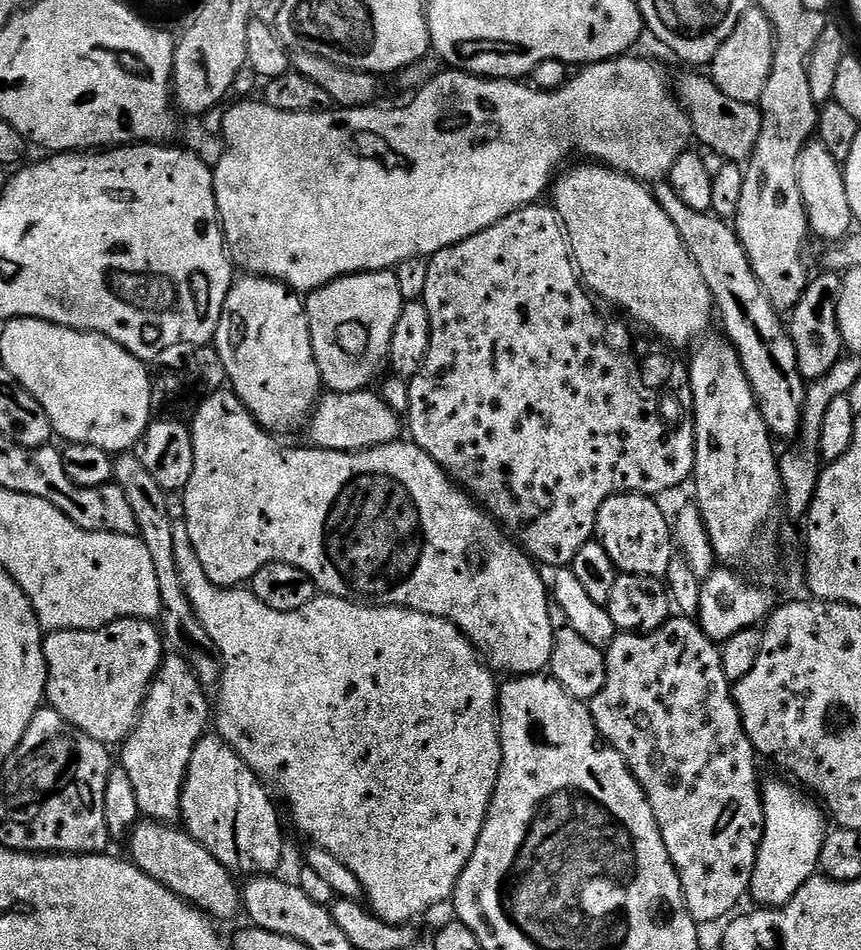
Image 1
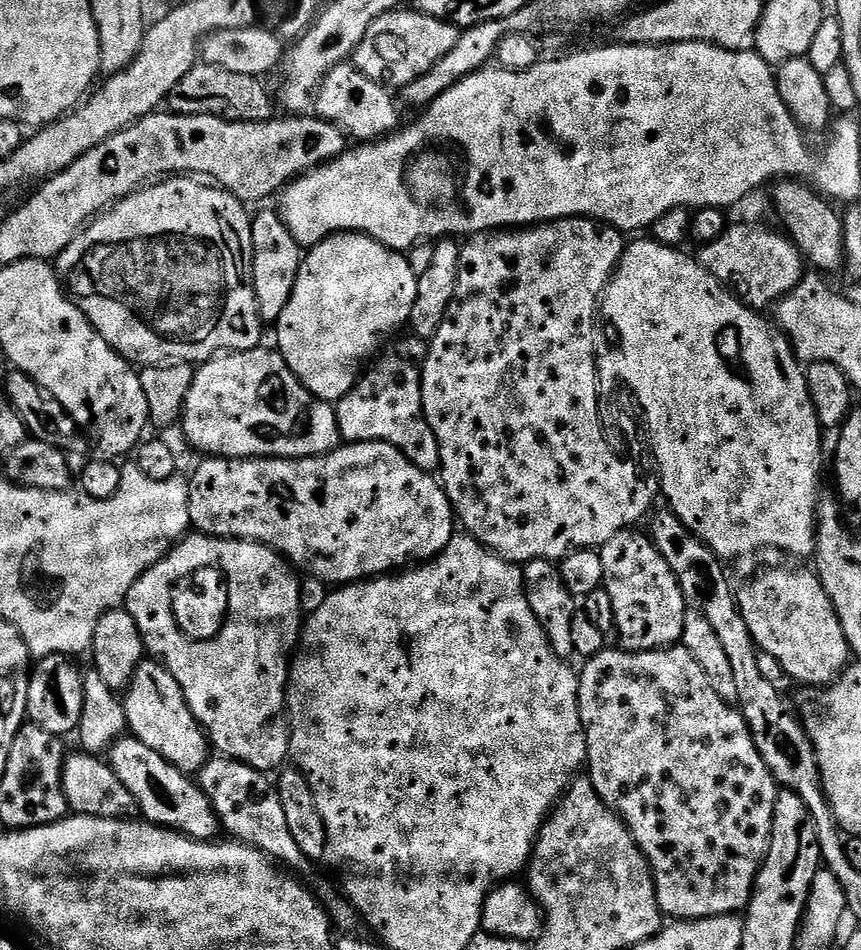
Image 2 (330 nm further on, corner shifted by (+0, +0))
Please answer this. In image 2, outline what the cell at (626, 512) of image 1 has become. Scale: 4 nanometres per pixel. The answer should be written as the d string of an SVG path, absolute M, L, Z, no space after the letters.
M640 530L614 534L599 549L604 571L604 588L614 602L615 631L625 636L623 647L629 652L649 652L655 648L679 645L684 638L686 601L666 558L658 554L651 536Z

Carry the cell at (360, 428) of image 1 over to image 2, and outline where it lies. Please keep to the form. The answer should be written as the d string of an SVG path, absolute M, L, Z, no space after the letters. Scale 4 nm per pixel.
M261 346L249 352L217 354L196 368L196 377L184 403L184 436L209 457L227 456L229 460L249 458L283 458L298 460L302 456L322 456L341 447L340 427L335 407L313 396L312 391L290 370L279 351Z

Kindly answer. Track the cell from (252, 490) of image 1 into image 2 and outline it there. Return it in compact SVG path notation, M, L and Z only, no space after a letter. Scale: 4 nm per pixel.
M367 440L362 445L351 442L322 456L302 456L298 460L283 458L249 458L247 460L229 460L227 456L204 458L196 468L196 473L190 476L190 518L192 528L197 533L206 536L218 536L233 540L254 540L273 548L285 560L291 562L297 569L305 568L305 573L316 576L329 586L354 584L369 578L395 573L407 569L417 562L427 562L444 549L452 541L458 528L458 521L452 511L450 498L444 492L444 485L431 472L423 472L410 458L406 458L394 446L383 444L377 440Z

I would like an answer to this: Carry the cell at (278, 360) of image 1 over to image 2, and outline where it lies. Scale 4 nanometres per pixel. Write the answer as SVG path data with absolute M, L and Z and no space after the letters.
M279 211L260 212L252 216L252 277L262 320L275 322L282 310L286 310L286 302L290 302L294 294L301 259L302 245L284 224L284 217Z

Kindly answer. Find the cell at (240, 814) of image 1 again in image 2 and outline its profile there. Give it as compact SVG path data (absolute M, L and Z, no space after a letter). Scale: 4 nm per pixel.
M145 659L122 699L131 735L150 746L150 750L162 754L162 758L166 758L166 762L170 762L178 770L189 774L199 774L203 770L204 763L210 759L208 734L194 718L172 669L164 667L163 663L155 659Z

